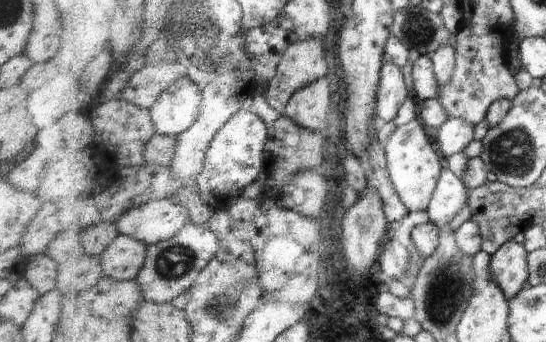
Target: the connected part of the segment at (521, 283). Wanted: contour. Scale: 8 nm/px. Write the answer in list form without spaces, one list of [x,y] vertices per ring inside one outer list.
[[[508,241],[493,255],[490,271],[509,300],[530,285],[530,251],[524,243]]]

